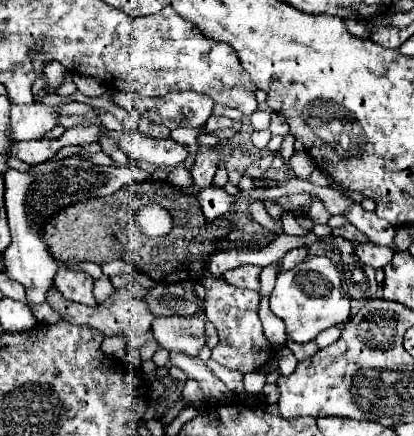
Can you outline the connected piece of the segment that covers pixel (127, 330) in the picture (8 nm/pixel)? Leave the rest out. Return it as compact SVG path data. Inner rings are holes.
M128 286L116 290L116 302L112 306L94 306L94 308L88 308L84 304L76 304L76 302L70 302L70 300L64 300L60 296L58 290L52 290L52 294L48 294L48 300L52 302L52 306L64 316L64 320L72 322L72 324L86 324L86 326L92 326L96 330L100 330L104 336L118 336L118 334L124 334L128 340L132 338L138 338L146 332L150 332L152 328L152 320L154 316L146 310L146 306L138 300L138 298L128 298Z

